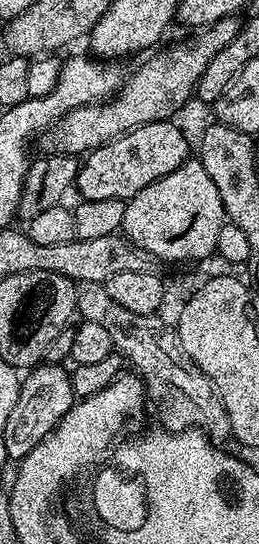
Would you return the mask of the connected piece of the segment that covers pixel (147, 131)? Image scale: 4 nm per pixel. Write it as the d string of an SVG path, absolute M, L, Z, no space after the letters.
M171 120L137 126L124 136L118 136L113 142L95 148L82 157L77 181L77 192L80 192L78 195L84 200L132 200L137 193L145 190L145 186L157 182L157 178L173 174L173 170L181 167L192 152L192 145L191 148L187 145L186 134Z

